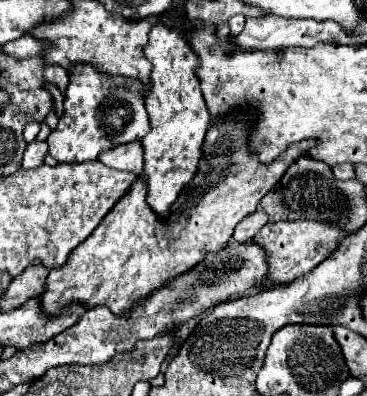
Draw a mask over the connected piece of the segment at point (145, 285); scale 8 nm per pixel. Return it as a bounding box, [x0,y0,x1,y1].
[41,112,313,316]

